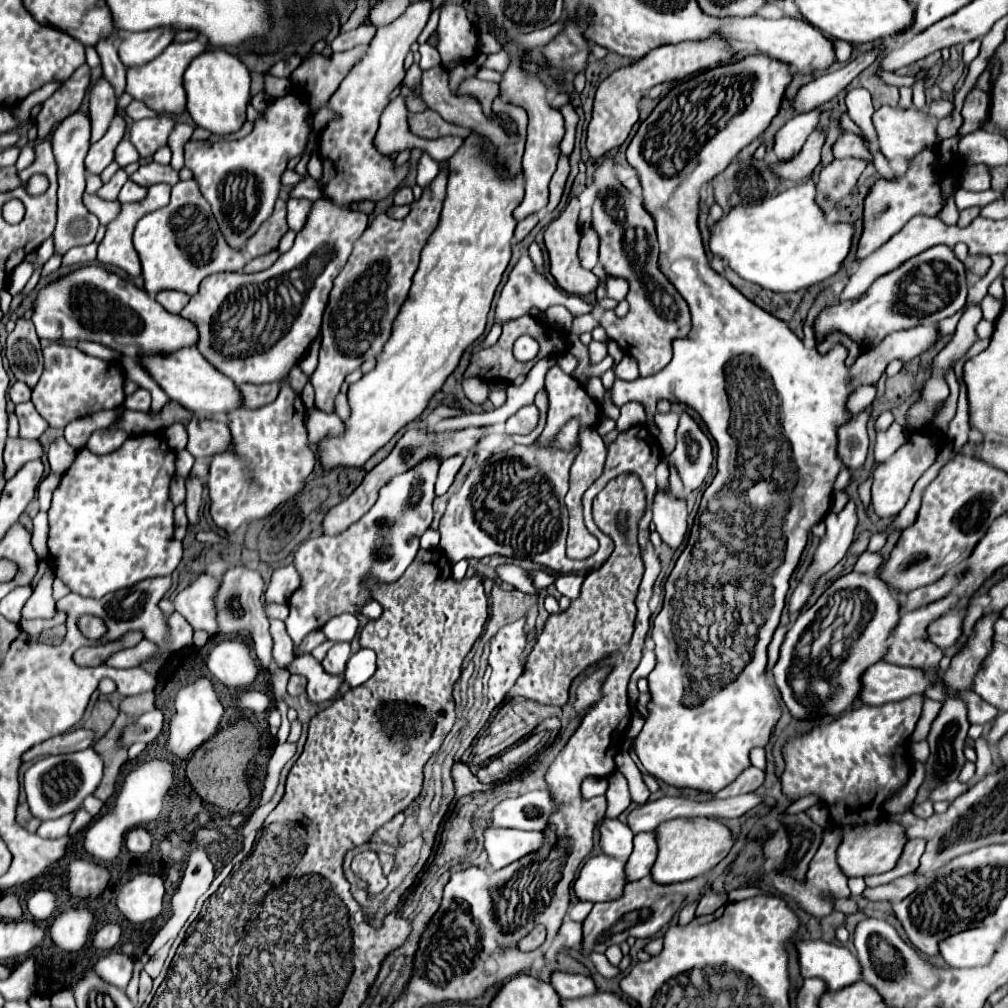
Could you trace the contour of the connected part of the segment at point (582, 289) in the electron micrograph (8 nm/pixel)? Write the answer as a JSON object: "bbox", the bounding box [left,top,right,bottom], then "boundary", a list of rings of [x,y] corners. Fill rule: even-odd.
{"bbox":[544,197,600,295],"boundary":[[[572,197],[572,201],[568,203],[568,207],[562,211],[562,215],[558,219],[554,219],[548,229],[544,231],[544,241],[546,241],[546,251],[550,257],[550,273],[556,279],[558,287],[564,289],[566,293],[574,293],[574,295],[588,295],[594,293],[600,285],[600,277],[596,277],[592,271],[584,269],[580,265],[580,257],[578,257],[578,243],[580,243],[580,227],[578,227],[578,199]]]}

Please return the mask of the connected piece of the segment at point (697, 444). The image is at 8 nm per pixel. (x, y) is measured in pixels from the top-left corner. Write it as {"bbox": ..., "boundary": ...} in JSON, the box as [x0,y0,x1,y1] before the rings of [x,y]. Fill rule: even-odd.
{"bbox":[666,415,712,489],"boundary":[[[680,415],[680,425],[676,431],[676,449],[666,457],[670,467],[676,467],[684,489],[698,489],[712,465],[712,445],[708,437],[700,431],[698,423],[688,415]]]}

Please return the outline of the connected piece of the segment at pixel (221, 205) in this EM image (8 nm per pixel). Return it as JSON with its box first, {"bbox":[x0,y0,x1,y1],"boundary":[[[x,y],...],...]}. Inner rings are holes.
{"bbox":[186,93,308,249],"boundary":[[[288,93],[286,97],[276,99],[272,107],[264,111],[264,119],[254,121],[252,133],[240,141],[220,141],[210,147],[204,145],[204,141],[186,143],[186,167],[194,171],[194,179],[212,205],[220,231],[232,249],[244,249],[248,239],[272,215],[280,191],[280,175],[284,173],[288,159],[302,155],[308,141],[308,115],[308,95]]]}

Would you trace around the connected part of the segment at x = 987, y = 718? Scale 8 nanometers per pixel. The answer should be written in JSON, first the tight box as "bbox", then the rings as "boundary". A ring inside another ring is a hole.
{"bbox":[966,691,998,725],"boundary":[[[968,691],[966,695],[966,703],[968,703],[968,713],[970,713],[970,723],[974,725],[988,725],[996,715],[998,715],[998,709],[992,707],[990,703],[982,701],[974,691]]]}

